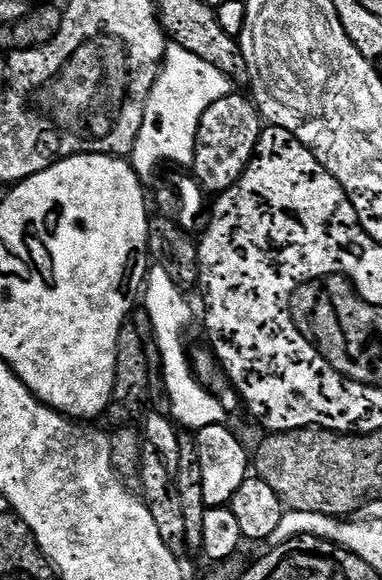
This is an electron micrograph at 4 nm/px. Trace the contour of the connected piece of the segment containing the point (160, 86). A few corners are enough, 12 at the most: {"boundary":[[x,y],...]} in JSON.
{"boundary":[[173,44],[130,154],[148,179],[191,167],[202,115],[233,82]]}

